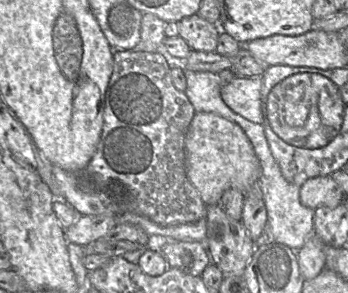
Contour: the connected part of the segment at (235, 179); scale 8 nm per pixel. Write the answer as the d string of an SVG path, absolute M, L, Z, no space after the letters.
M196 112L190 123L185 136L185 168L189 181L206 206L218 205L228 189L246 193L260 177L260 162L243 129L208 112Z

